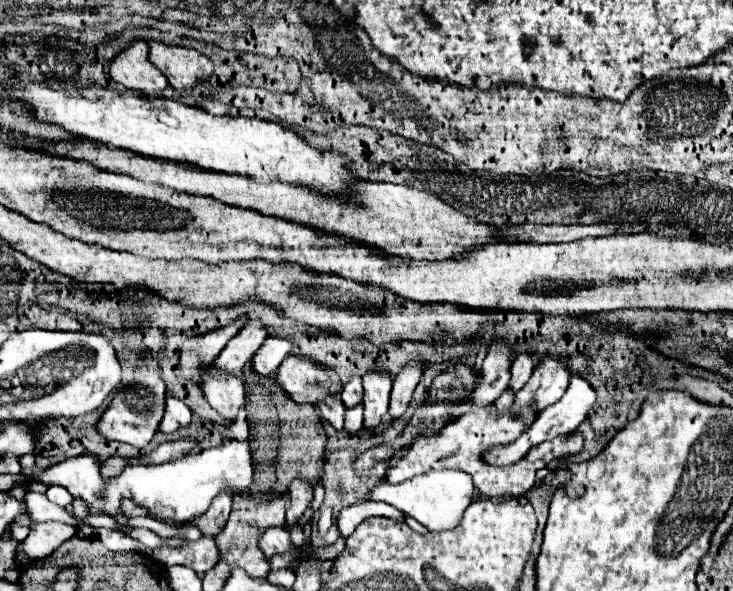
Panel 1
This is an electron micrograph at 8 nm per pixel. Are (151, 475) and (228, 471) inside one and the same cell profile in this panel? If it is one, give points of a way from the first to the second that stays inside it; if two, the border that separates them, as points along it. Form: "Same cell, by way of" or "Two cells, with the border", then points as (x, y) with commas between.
Same cell, by way of (228, 470)

